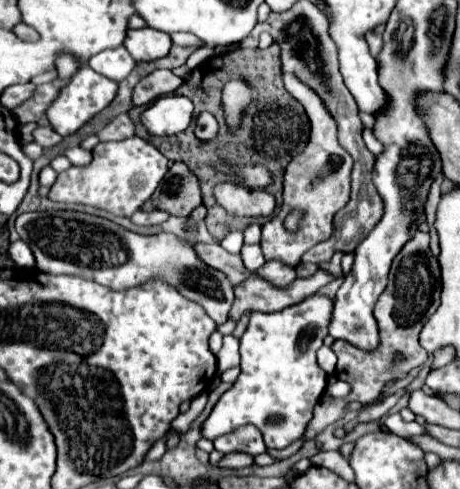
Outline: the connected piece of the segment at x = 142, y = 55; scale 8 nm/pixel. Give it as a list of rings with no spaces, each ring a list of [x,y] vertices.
[[[155,28],[127,30],[127,38],[123,46],[129,50],[129,54],[137,62],[151,62],[151,60],[157,60],[169,54],[171,36]]]

